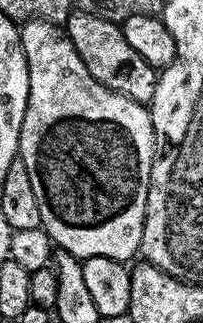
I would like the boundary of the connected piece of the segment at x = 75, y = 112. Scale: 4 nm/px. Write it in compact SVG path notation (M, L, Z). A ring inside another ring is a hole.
M30 19L21 27L21 44L23 53L27 57L27 73L29 74L29 92L27 93L27 113L23 117L21 130L21 150L19 158L23 165L27 165L27 174L31 176L31 186L35 192L35 201L39 201L39 217L41 226L49 234L54 244L66 255L76 255L84 261L91 257L111 257L129 261L141 250L143 237L143 221L145 220L145 206L147 205L147 189L151 177L151 161L153 160L153 119L149 115L149 107L144 103L136 103L131 97L107 89L83 65L75 45L69 36L56 23L49 23L45 19Z

